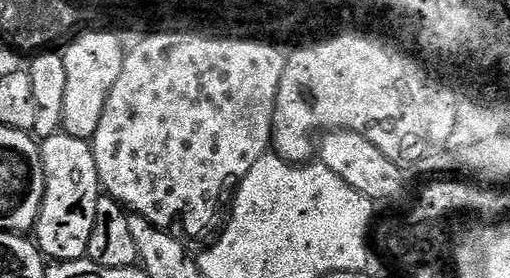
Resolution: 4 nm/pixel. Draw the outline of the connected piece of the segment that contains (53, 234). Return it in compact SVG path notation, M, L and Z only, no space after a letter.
M62 130L40 141L40 145L45 189L35 225L35 243L42 256L50 261L84 260L88 257L91 230L95 227L95 206L99 206L99 198L103 195L92 143L69 136Z

